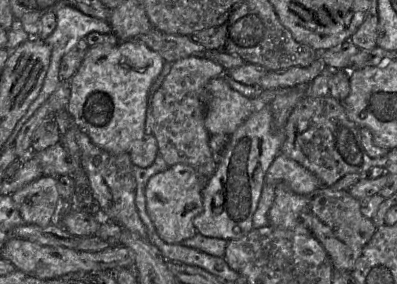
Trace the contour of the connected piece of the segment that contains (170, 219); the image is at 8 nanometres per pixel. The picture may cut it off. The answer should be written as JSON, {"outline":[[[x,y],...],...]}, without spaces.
{"outline":[[[176,164],[153,175],[146,187],[148,213],[160,237],[170,244],[181,244],[197,234],[194,218],[204,209],[203,188],[205,181],[194,168]]]}

